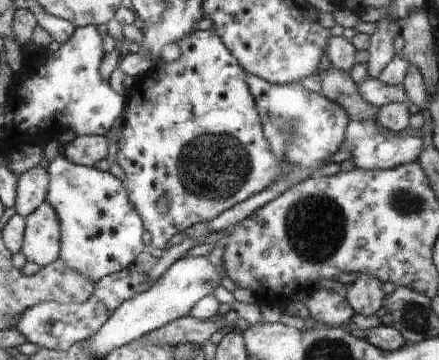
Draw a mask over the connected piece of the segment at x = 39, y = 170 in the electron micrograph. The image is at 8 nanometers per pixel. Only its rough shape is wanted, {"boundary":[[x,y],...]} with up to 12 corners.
{"boundary":[[40,165],[18,176],[16,213],[46,202],[48,172]]}

